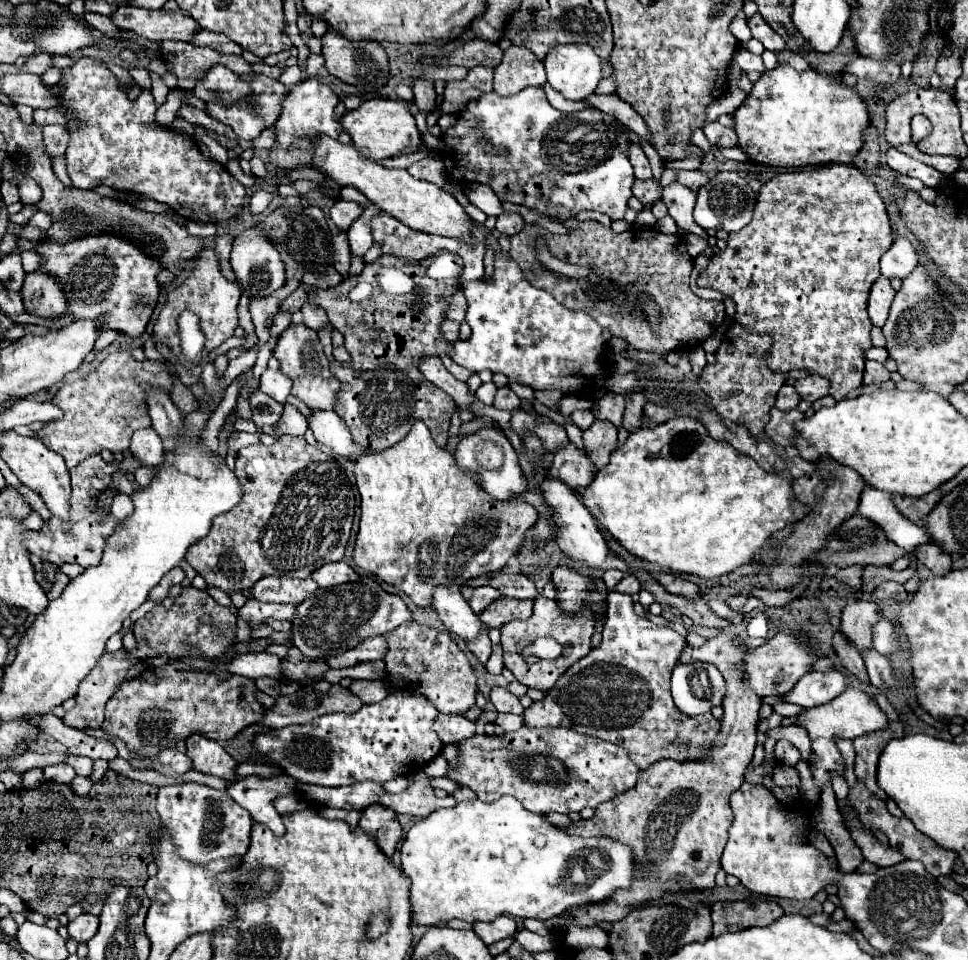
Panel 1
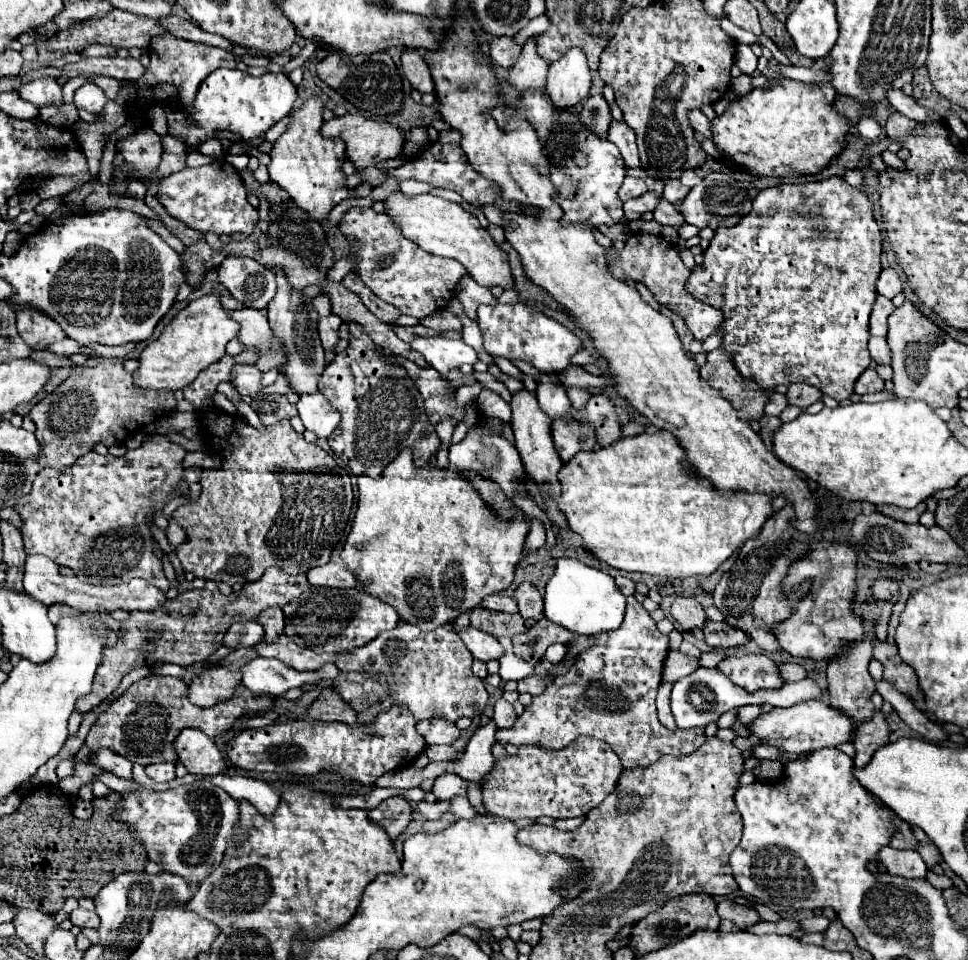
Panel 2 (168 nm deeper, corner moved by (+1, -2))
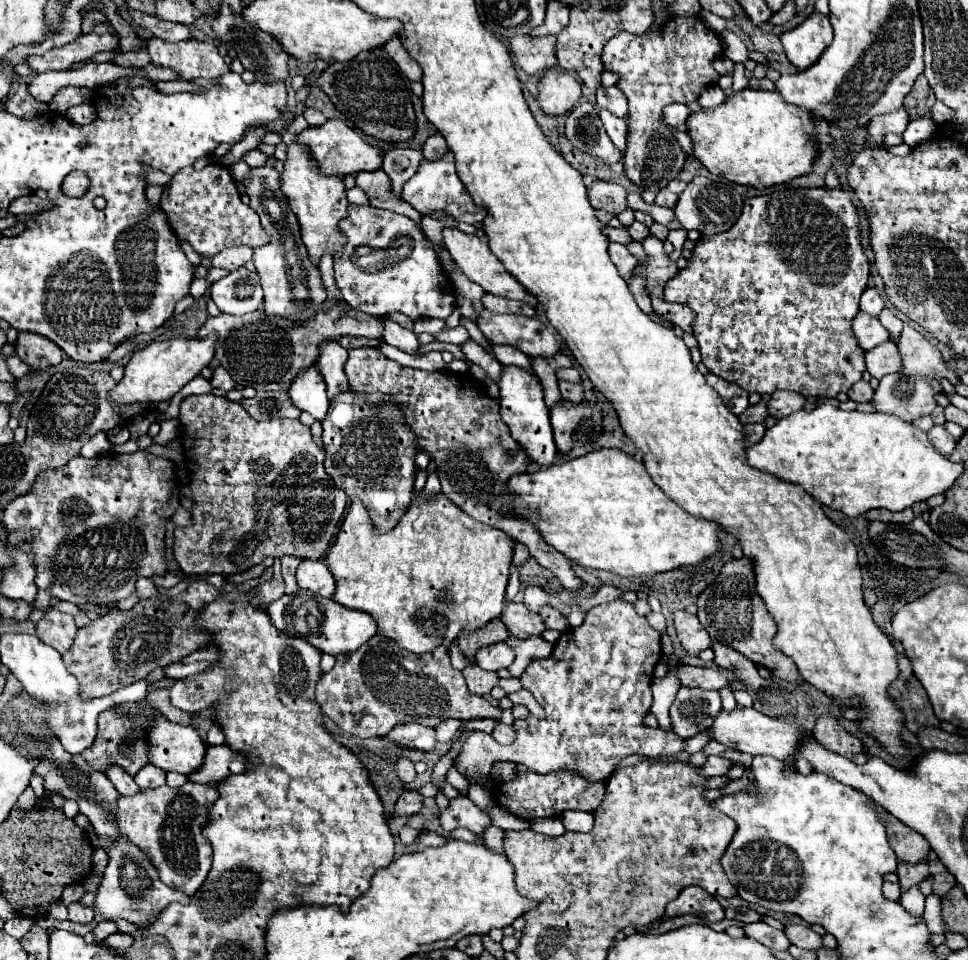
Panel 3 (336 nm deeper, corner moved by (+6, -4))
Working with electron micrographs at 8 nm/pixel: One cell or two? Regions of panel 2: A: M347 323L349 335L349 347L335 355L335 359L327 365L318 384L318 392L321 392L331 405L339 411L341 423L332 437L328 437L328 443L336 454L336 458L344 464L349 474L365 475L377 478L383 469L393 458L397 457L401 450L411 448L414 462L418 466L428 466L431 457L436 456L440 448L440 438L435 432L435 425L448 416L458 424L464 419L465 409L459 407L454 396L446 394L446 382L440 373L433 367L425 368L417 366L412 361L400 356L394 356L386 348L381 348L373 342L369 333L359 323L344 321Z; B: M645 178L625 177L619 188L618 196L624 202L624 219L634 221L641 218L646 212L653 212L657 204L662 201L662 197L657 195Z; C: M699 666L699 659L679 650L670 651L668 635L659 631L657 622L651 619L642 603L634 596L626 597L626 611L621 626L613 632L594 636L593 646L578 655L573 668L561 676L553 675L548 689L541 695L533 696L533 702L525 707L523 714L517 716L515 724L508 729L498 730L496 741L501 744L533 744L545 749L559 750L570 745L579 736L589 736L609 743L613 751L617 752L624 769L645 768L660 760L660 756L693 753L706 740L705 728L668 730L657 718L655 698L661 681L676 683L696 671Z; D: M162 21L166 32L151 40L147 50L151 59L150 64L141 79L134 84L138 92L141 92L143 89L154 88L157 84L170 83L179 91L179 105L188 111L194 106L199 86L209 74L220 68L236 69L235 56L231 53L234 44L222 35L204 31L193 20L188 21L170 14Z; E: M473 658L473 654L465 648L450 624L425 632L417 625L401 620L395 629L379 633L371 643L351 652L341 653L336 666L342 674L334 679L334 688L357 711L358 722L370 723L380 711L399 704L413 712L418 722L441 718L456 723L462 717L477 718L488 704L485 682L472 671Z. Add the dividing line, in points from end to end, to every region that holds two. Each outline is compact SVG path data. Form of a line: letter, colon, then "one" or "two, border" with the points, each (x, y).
A: two, border (394, 356), (419, 391), (424, 411), (434, 426)
B: two, border (650, 188), (641, 196), (629, 198), (624, 202)
C: two, border (670, 651), (662, 665), (662, 680)
D: two, border (166, 32), (170, 32), (180, 38), (194, 42), (203, 42), (231, 51)
E: one

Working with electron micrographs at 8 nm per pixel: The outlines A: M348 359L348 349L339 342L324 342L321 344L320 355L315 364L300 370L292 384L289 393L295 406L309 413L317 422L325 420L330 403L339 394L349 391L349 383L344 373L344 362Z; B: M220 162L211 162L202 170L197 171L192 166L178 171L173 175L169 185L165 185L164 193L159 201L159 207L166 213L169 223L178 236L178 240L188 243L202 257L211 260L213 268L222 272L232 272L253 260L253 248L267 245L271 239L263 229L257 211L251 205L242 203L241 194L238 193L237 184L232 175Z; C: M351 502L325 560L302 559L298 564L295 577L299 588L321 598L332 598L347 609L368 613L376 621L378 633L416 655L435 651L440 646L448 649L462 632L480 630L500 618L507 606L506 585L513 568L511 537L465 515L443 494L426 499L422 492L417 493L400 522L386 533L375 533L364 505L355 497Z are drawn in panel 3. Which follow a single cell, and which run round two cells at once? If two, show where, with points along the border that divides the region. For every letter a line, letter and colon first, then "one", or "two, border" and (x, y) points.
A: two, border (315, 364), (326, 385), (326, 395), (331, 401)
B: two, border (252, 248), (243, 244), (228, 246), (218, 252), (211, 260)
C: two, border (325, 560), (325, 565), (335, 580), (332, 597)

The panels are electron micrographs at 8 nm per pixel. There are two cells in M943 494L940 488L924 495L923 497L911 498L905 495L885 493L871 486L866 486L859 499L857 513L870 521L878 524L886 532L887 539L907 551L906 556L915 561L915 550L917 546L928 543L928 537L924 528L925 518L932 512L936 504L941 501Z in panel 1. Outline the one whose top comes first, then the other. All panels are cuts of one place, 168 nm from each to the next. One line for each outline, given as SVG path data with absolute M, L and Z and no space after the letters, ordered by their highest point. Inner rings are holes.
M866 486L859 499L857 513L882 527L887 539L907 551L906 556L914 562L917 546L928 543L925 528L905 519L891 498L890 493Z
M940 488L924 495L923 497L911 498L898 493L892 494L892 501L898 512L900 512L905 519L910 519L915 525L924 526L925 518L932 512L936 504L941 501L943 494Z

